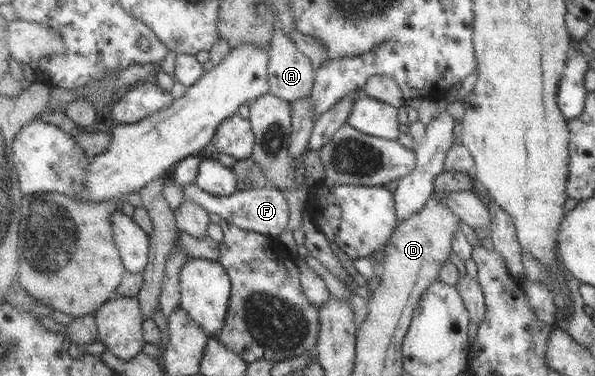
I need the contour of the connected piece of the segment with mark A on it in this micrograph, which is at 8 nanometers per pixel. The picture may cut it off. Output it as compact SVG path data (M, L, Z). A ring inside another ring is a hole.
M278 19L272 41L267 74L271 93L291 102L312 95L317 74L314 63L298 50Z

